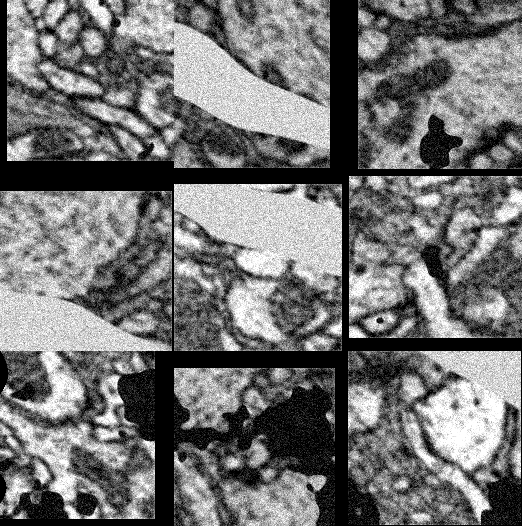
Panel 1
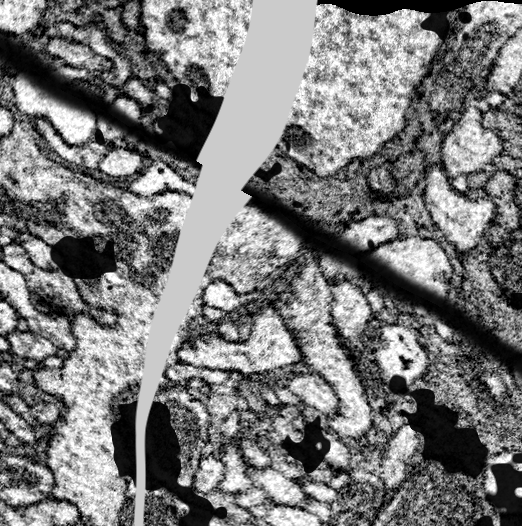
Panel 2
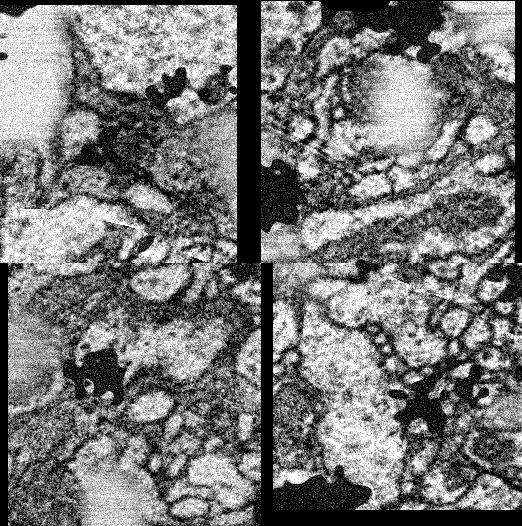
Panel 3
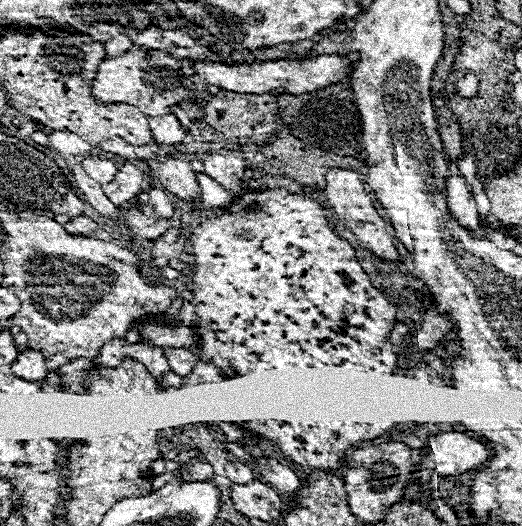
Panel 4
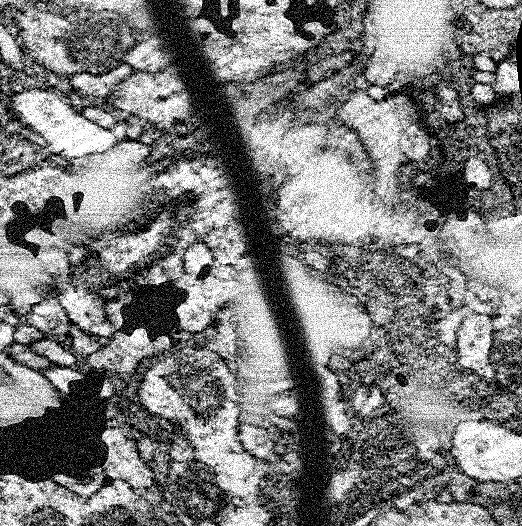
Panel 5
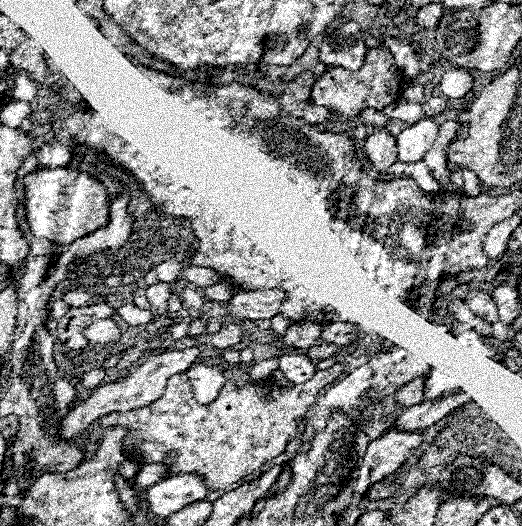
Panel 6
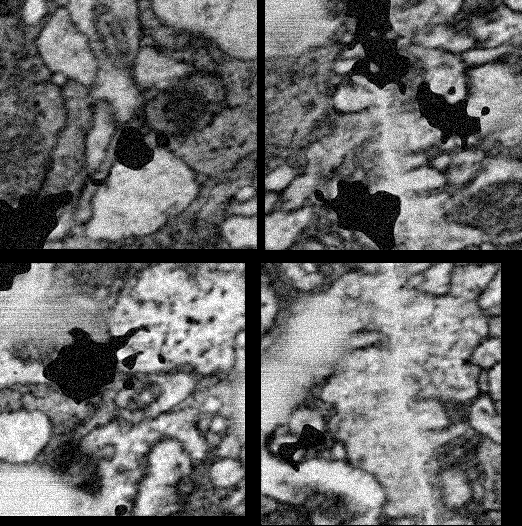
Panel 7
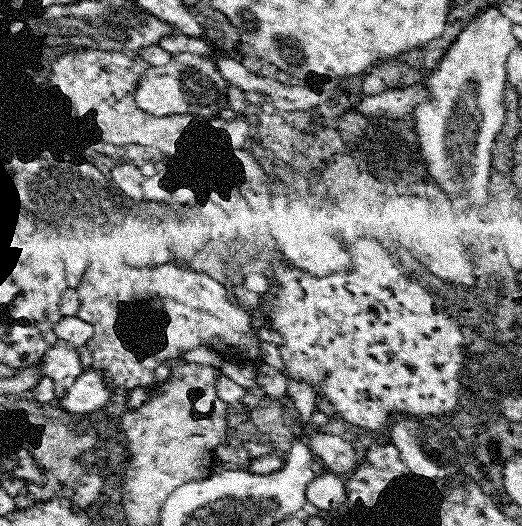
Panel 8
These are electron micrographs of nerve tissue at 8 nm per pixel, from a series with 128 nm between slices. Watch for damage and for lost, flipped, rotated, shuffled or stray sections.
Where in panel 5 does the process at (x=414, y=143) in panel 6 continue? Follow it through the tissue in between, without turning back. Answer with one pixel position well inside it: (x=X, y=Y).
(x=45, y=113)

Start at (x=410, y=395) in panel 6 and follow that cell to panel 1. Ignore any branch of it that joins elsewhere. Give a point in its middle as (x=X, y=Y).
(x=118, y=97)

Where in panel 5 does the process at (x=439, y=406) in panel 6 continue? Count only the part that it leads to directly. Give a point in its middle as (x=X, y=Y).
(x=19, y=352)

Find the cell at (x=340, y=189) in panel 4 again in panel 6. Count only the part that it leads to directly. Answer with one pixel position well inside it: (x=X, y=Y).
(x=62, y=206)

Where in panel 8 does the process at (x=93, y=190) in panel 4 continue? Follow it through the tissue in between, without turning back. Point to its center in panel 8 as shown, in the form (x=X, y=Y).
(x=129, y=178)

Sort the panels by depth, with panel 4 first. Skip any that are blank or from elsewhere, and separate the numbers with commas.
4, 8, 7, 3, 2, 5, 1, 6

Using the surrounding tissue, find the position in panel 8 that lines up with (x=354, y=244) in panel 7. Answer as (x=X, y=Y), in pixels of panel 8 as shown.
(x=242, y=269)

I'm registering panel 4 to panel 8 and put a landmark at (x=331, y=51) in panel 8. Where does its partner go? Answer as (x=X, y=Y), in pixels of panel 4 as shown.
(x=278, y=30)

